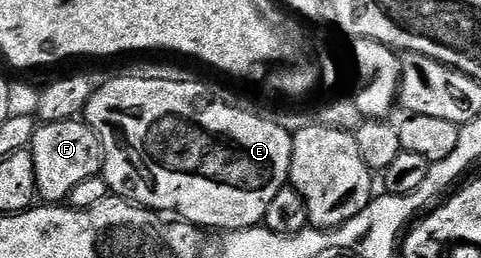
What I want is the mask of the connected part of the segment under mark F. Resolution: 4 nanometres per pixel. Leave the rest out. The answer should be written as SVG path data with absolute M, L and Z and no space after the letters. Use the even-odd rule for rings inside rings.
M84 121L47 122L38 125L31 143L35 164L35 184L40 201L61 204L68 199L71 188L83 180L98 177L103 170L101 142L96 132Z

